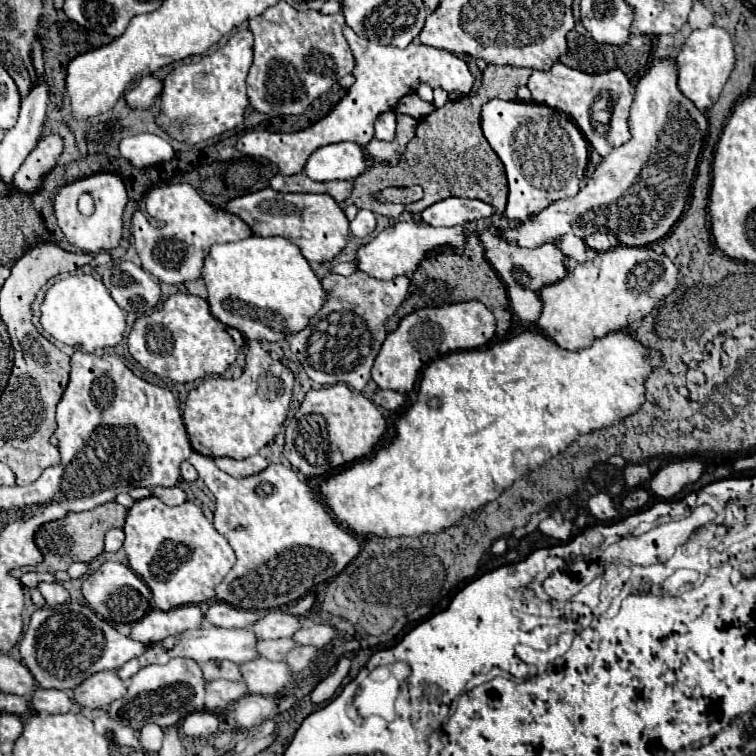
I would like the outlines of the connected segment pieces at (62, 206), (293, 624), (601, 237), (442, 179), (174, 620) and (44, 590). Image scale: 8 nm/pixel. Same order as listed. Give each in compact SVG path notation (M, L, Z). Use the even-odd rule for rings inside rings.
M101 170L101 172L93 172L89 176L83 176L79 180L73 180L69 184L61 186L51 202L53 202L55 220L57 220L63 236L79 250L101 252L101 250L113 250L119 246L121 228L123 228L121 216L123 216L123 208L127 204L127 188L125 188L123 176L117 170ZM85 192L91 194L95 200L95 210L91 216L83 216L77 210L77 200Z
M280 608L267 610L265 616L261 616L251 630L259 640L267 638L291 638L291 634L301 626L301 618L291 616L289 612Z
M591 234L585 238L585 244L597 252L607 252L611 248L609 236L607 234Z
M489 64L485 68L483 86L475 94L463 96L457 102L449 100L443 108L423 118L417 126L415 138L407 144L399 162L375 164L371 170L357 176L353 180L351 196L339 206L347 208L349 204L355 204L357 208L367 208L375 214L385 212L385 216L395 218L401 212L423 212L427 206L443 198L461 196L461 198L479 198L483 202L491 202L497 208L497 212L503 212L507 204L507 178L503 174L503 164L499 162L499 156L495 154L495 150L491 150L489 142L483 138L483 132L479 130L479 106L483 106L483 102L491 98L517 100L517 86L527 84L529 76L531 76L529 68ZM411 184L419 184L425 192L423 198L415 204L395 206L395 204L381 204L373 198L373 194L383 188L411 186Z
M189 604L179 606L169 612L151 610L141 620L131 624L129 638L143 642L143 644L155 644L171 634L181 634L191 628L199 628L203 624L203 608Z
M39 582L37 588L43 594L43 598L47 600L47 606L61 606L61 604L65 604L69 600L69 592L57 582L53 582L53 584Z

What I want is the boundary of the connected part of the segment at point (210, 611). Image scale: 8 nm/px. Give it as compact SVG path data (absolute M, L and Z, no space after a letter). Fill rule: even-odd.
M213 602L205 610L205 622L213 624L213 626L221 626L221 628L247 628L257 618L259 616L255 612L239 610L239 608L225 604L225 602Z

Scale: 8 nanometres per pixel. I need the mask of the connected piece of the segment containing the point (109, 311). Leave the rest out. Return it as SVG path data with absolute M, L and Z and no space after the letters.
M67 276L53 282L41 302L41 326L55 340L79 346L85 352L95 352L97 348L117 346L125 332L125 312L109 296L109 290L101 280L93 276Z

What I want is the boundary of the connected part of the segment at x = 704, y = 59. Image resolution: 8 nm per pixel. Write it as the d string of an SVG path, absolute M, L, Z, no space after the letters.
M709 26L703 30L693 30L685 44L679 48L677 56L673 58L677 66L677 86L679 90L701 110L707 112L711 104L717 100L721 88L725 86L731 70L733 70L733 44L727 30L719 26Z

